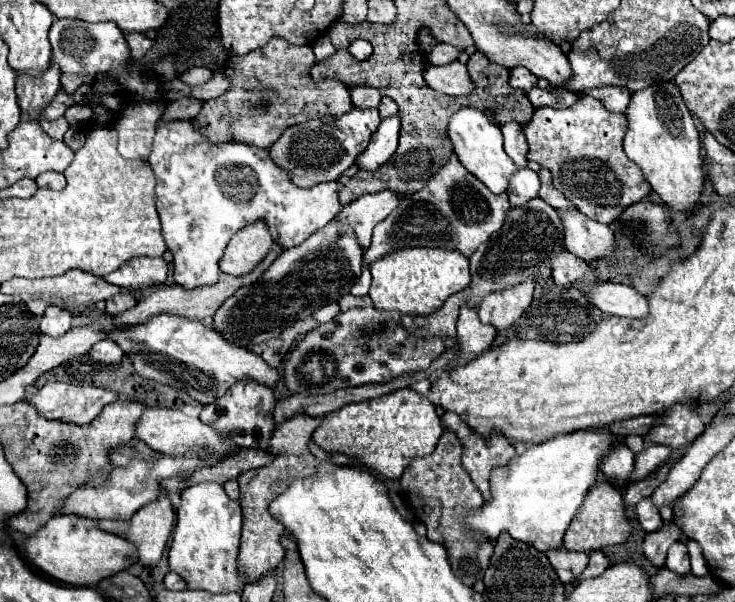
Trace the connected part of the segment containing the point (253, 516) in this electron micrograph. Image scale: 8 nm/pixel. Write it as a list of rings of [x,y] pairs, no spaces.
[[[293,416],[291,420],[279,424],[275,428],[271,444],[269,444],[271,452],[275,452],[277,458],[273,462],[269,462],[267,466],[247,470],[237,478],[239,490],[241,490],[239,504],[243,508],[243,536],[241,536],[237,566],[239,566],[239,576],[243,578],[245,584],[259,582],[263,576],[271,574],[283,560],[283,546],[281,546],[279,538],[285,528],[269,516],[267,506],[279,492],[283,492],[287,488],[287,484],[291,480],[305,478],[315,472],[313,468],[317,466],[317,460],[309,452],[307,442],[311,440],[311,434],[319,424],[321,424],[321,418],[309,418],[309,416]]]

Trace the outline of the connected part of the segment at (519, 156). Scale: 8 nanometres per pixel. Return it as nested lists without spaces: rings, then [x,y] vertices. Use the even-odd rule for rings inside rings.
[[[509,122],[509,124],[501,124],[501,132],[505,138],[505,152],[509,154],[509,158],[515,162],[517,168],[525,168],[527,166],[527,140],[523,134],[523,126],[519,126],[517,122]]]

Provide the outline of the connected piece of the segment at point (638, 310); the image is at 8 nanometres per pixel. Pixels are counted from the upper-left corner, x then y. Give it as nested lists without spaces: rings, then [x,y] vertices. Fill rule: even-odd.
[[[595,282],[589,288],[589,302],[607,316],[643,318],[647,314],[647,298],[625,284]]]

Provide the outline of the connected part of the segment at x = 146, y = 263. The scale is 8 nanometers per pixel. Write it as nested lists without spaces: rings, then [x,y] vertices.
[[[133,258],[129,260],[129,264],[123,264],[117,272],[103,276],[103,280],[129,290],[163,284],[165,278],[167,278],[167,262],[163,258]]]

